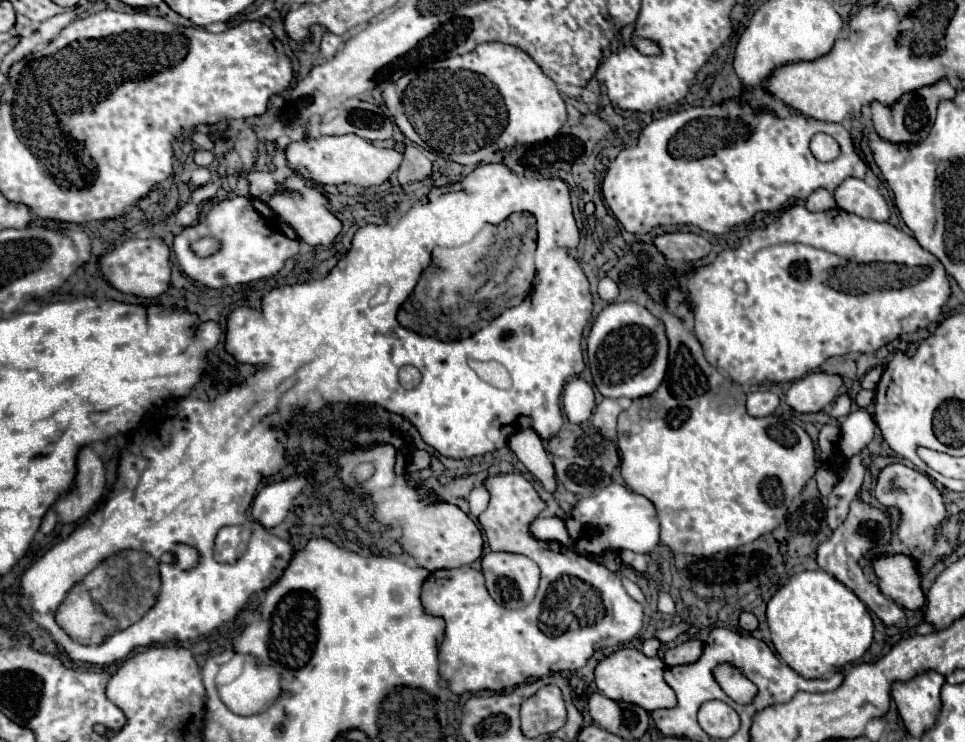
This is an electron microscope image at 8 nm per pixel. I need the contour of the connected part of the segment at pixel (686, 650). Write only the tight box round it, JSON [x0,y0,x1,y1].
[665,638,703,666]

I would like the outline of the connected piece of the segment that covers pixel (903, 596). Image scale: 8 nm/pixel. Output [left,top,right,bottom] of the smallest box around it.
[873,554,925,610]

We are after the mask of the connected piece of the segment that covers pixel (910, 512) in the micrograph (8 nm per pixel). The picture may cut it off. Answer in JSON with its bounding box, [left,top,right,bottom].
[873,462,947,540]

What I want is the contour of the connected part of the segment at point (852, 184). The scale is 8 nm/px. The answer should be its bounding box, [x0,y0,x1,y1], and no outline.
[833,178,889,222]

